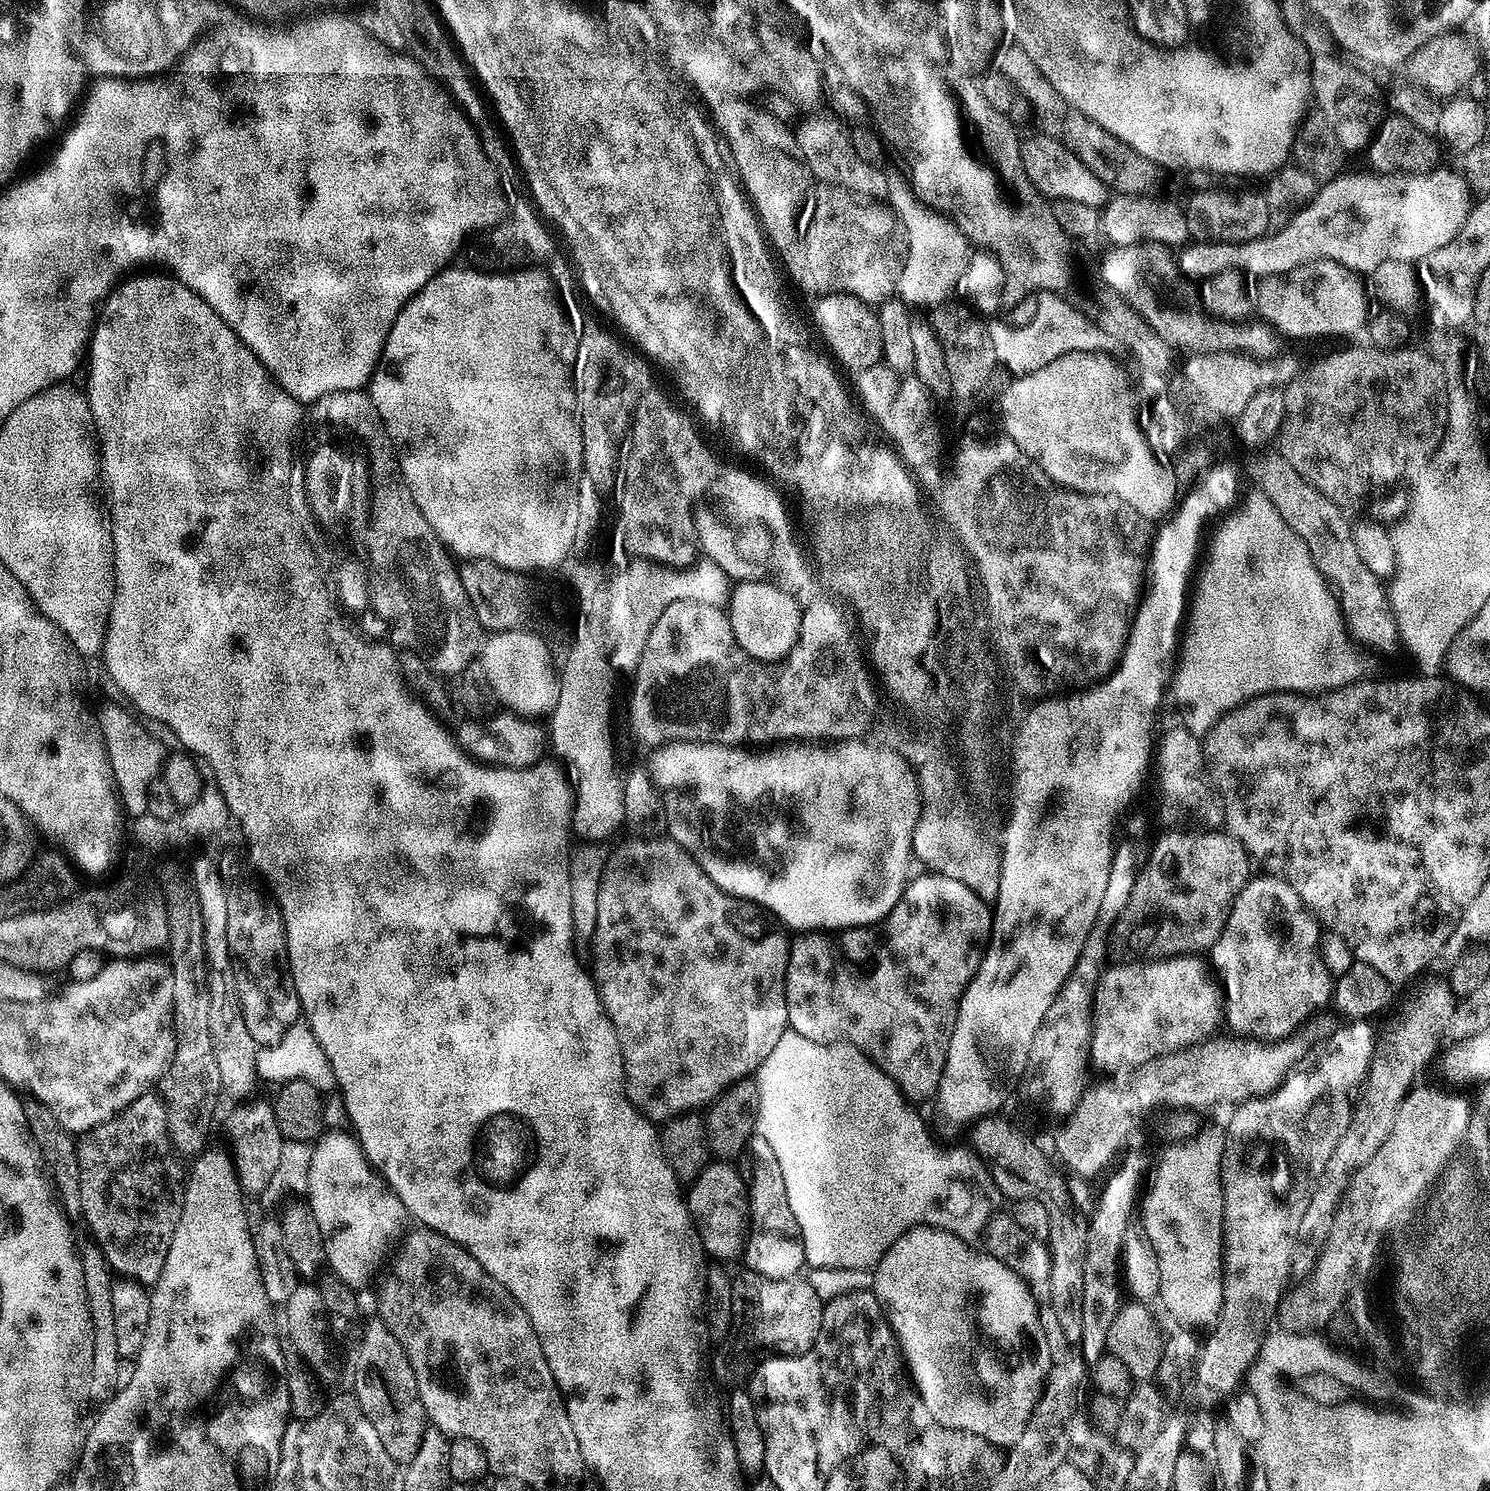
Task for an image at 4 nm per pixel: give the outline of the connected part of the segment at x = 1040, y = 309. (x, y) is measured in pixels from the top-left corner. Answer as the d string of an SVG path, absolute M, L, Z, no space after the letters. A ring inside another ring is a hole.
M1042 292L1035 299L1036 309L1033 310L1032 317L1017 332L1012 332L1008 336L1008 360L1017 368L1015 370L1017 373L1033 372L1066 354L1100 352L1103 349L1103 344L1107 345L1109 343L1108 335L1100 329L1091 315L1084 313L1083 316L1070 301L1064 300L1068 298L1063 295L1055 292Z

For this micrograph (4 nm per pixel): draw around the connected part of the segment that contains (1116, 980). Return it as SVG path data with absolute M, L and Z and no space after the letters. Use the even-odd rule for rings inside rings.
M1199 955L1175 956L1139 966L1124 963L1120 967L1109 967L1103 973L1092 998L1092 1031L1088 1041L1091 1067L1097 1069L1099 1066L1100 1052L1104 1052L1108 1060L1120 1060L1120 1064L1128 1066L1132 1056L1151 1056L1154 1060L1203 1041L1206 1034L1200 1027L1211 1022L1211 1012L1221 1007L1222 996L1217 981L1208 977L1209 965L1205 961L1204 965L1200 960L1203 959ZM1132 1036L1136 1036L1136 1044L1140 1044L1136 1052L1132 1052Z

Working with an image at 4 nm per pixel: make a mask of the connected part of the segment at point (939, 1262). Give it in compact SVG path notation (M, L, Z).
M911 1228L909 1232L902 1234L902 1238L894 1241L886 1250L884 1257L877 1262L872 1272L872 1291L876 1293L878 1302L884 1308L884 1315L888 1317L888 1323L892 1325L892 1331L900 1342L900 1350L904 1353L912 1383L916 1385L926 1410L930 1410L930 1414L934 1414L934 1418L938 1418L942 1426L978 1434L978 1438L986 1438L986 1442L996 1445L997 1448L1010 1450L1016 1445L1018 1438L1022 1438L1037 1411L1037 1404L1052 1369L1053 1352L1047 1345L1043 1333L1040 1321L1041 1305L1036 1305L1036 1300L1032 1297L1033 1289L1028 1281L1023 1280L1014 1270L1010 1270L1010 1266L1006 1266L998 1258L989 1256L987 1251L972 1247L976 1246L969 1241L959 1240L957 1236L941 1228Z

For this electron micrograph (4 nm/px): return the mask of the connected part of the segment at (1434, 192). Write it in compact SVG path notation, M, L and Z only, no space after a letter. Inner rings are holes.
M1445 166L1434 172L1423 172L1417 176L1403 174L1367 174L1368 176L1337 175L1317 191L1312 200L1293 213L1288 222L1271 234L1241 244L1210 244L1192 242L1179 253L1178 263L1185 277L1193 276L1196 282L1203 282L1210 276L1223 272L1238 272L1245 277L1263 278L1286 274L1299 264L1315 260L1333 260L1357 274L1370 274L1382 262L1419 262L1425 260L1434 250L1446 246L1462 230L1468 213L1474 205L1474 193L1468 181L1459 171L1451 172Z

